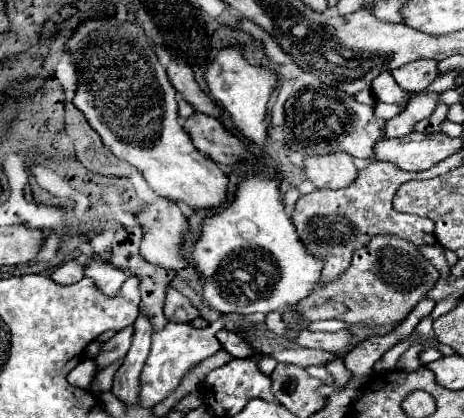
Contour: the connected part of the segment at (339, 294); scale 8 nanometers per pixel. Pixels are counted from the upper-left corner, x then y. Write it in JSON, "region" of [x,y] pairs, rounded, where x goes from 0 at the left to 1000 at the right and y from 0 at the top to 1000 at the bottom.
{"region":[[[810,562],[789,591],[763,600],[754,639],[728,658],[724,672],[672,696],[638,744],[664,768],[733,763],[750,778],[853,778],[871,768],[892,730],[927,701],[944,667],[948,653],[888,581],[853,562]]]}

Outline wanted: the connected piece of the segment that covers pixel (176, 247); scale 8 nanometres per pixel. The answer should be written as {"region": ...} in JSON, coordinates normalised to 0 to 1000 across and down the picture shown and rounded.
{"region":[[[336,471],[328,486],[319,486],[310,500],[293,510],[293,529],[306,548],[302,605],[315,624],[349,634],[358,644],[392,644],[397,634],[405,634],[405,624],[388,615],[388,581],[405,553],[405,533],[401,533],[401,514],[375,481]]]}

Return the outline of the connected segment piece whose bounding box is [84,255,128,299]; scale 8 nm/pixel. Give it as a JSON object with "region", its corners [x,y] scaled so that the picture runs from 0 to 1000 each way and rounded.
{"region":[[[198,610],[190,624],[181,624],[181,663],[198,667],[203,682],[237,715],[259,701],[263,677],[276,667],[263,644],[246,639],[216,610]]]}

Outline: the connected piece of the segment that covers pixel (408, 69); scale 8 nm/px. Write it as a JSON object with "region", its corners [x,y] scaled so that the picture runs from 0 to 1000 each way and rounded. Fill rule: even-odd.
{"region":[[[905,141],[905,146],[888,146],[879,156],[849,165],[845,184],[849,184],[853,199],[862,199],[862,208],[871,218],[901,222],[901,218],[914,218],[935,194],[940,175],[944,175],[940,146]]]}

